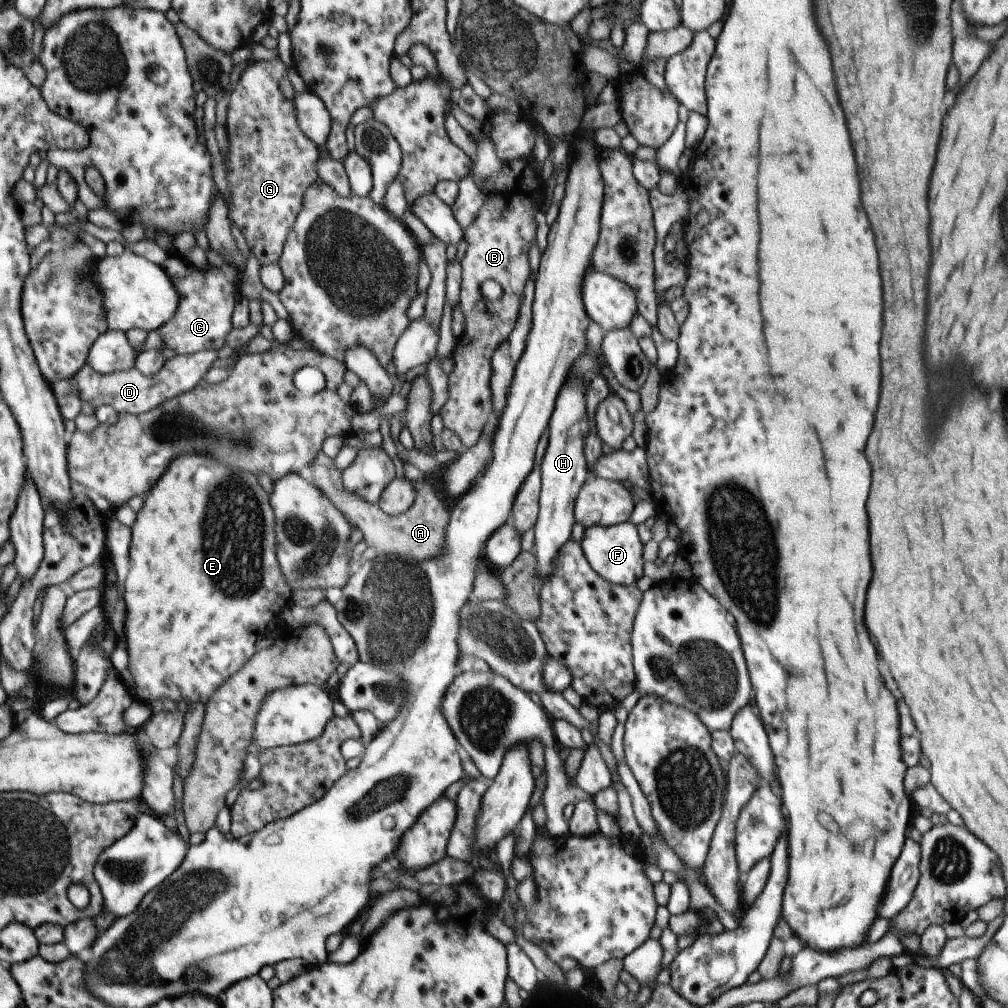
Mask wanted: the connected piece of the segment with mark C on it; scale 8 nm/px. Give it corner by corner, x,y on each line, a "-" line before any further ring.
211,248
205,252
205,256
208,267
203,270
172,254
159,264
174,286
178,305
173,316
151,334
138,328
129,329
124,333
129,344
138,350
138,354
143,350
145,338
155,334
159,334
162,342
161,348
157,350
161,352
163,348
169,348
175,355
190,355
205,349
216,351
223,346
225,335
233,328
230,318
238,297
235,280
239,280
241,272

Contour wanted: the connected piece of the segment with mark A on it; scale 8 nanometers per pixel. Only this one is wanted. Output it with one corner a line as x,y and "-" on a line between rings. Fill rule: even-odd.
321,450
315,453
309,468
315,486
322,490
331,504
346,516
351,525
354,524
359,528
367,547
375,549
380,554
385,552
408,556
418,561
433,559
442,552
448,514
431,477
423,478
420,482
412,482
416,490
413,504
405,512
397,516
389,516
377,503
367,502
357,494
350,493
343,486
340,472
334,467
333,461

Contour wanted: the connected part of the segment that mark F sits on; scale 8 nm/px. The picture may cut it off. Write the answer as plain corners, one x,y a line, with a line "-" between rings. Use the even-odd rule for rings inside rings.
630,521
604,527
599,525
585,527
578,543
589,566
611,584
633,585
643,576
642,544
637,537
635,525

